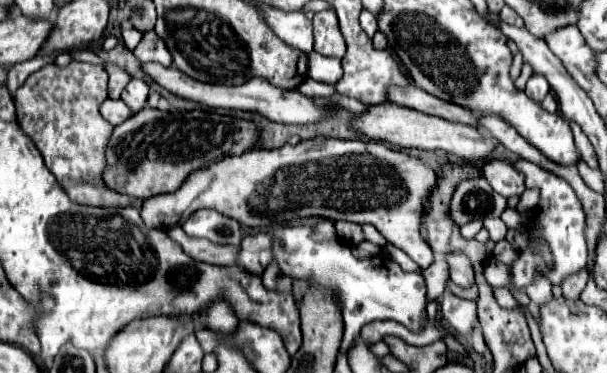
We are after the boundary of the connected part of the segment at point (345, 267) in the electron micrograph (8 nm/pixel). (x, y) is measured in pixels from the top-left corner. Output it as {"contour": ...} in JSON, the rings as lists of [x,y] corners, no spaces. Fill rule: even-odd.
{"contour":[[[307,225],[299,227],[277,227],[271,229],[275,239],[281,239],[285,245],[275,243],[273,253],[281,271],[291,279],[309,279],[323,289],[337,291],[337,299],[343,305],[345,319],[345,335],[341,341],[341,353],[347,353],[353,337],[359,329],[375,319],[391,319],[399,325],[407,327],[413,333],[421,333],[427,325],[427,289],[423,275],[403,271],[395,261],[385,255],[375,255],[371,259],[355,259],[351,249],[335,239],[335,241],[313,241],[313,229]]]}

